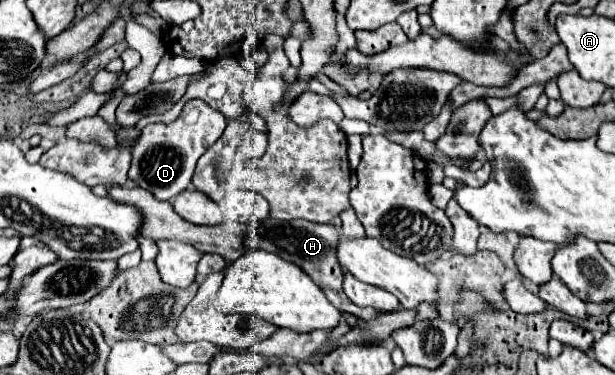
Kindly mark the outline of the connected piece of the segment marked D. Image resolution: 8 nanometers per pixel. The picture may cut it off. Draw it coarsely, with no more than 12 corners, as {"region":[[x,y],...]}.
{"region":[[188,101],[142,129],[128,177],[160,201],[192,187],[196,161],[226,129]]}

